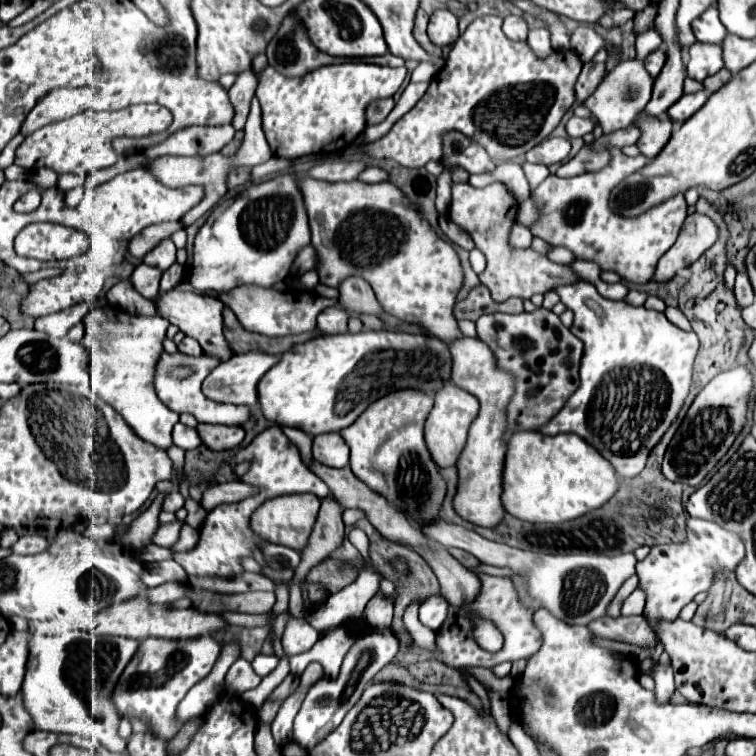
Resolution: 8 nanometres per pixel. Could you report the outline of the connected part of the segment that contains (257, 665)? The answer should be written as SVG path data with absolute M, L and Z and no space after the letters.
M259 654L259 656L253 660L253 668L255 668L259 674L267 676L267 674L277 666L277 662L279 662L277 656L265 656L265 654Z

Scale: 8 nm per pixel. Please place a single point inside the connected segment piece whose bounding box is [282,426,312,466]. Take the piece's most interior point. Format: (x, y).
(304, 443)

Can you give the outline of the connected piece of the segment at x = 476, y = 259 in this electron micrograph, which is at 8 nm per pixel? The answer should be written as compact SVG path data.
M473 249L470 252L469 261L473 270L479 275L486 268L486 258L478 249Z

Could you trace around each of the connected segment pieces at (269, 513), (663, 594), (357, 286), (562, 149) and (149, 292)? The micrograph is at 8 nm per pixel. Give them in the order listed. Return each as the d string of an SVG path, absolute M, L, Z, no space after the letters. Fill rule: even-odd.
M287 494L271 498L269 502L265 502L265 506L259 506L257 514L253 514L253 530L257 530L257 534L261 534L261 538L265 538L267 542L301 552L309 544L309 534L315 526L319 504L321 500L315 494Z
M689 518L687 538L681 544L653 546L649 556L637 564L639 586L647 594L645 618L651 624L673 622L681 608L687 606L699 592L707 592L715 580L715 574L723 570L735 570L745 558L745 544L737 532L729 532L717 522Z
M349 276L339 284L339 292L341 292L341 306L353 312L365 312L365 314L381 314L381 306L369 286L367 280L363 280L361 276Z
M549 136L543 142L539 142L533 150L527 152L527 162L533 164L559 164L569 156L571 150L571 142L567 138L559 138L559 136Z
M140 263L135 267L131 275L131 284L133 288L149 298L149 300L155 300L157 294L159 294L159 280L161 280L161 270L157 270L155 266L149 266L145 263Z

